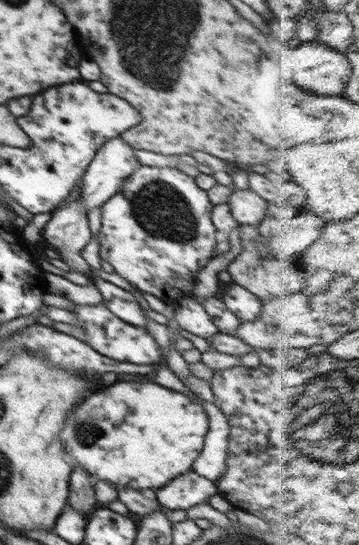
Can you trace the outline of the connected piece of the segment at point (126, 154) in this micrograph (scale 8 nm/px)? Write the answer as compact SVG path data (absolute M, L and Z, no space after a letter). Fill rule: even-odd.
M116 137L96 151L82 180L81 194L86 214L112 198L122 188L122 182L141 165L134 150L122 138Z

